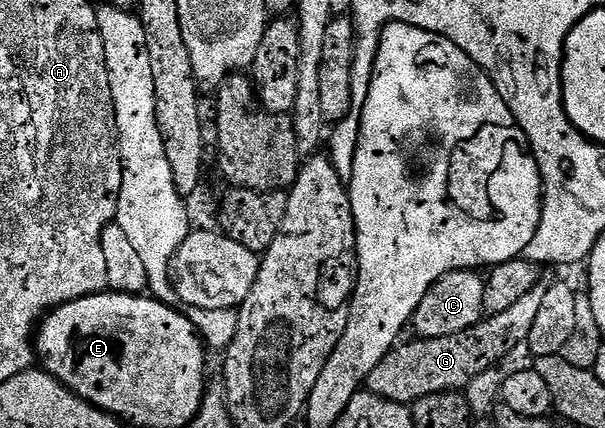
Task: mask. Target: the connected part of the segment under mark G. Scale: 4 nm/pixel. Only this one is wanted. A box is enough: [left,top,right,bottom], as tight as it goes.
[367,282,549,406]

